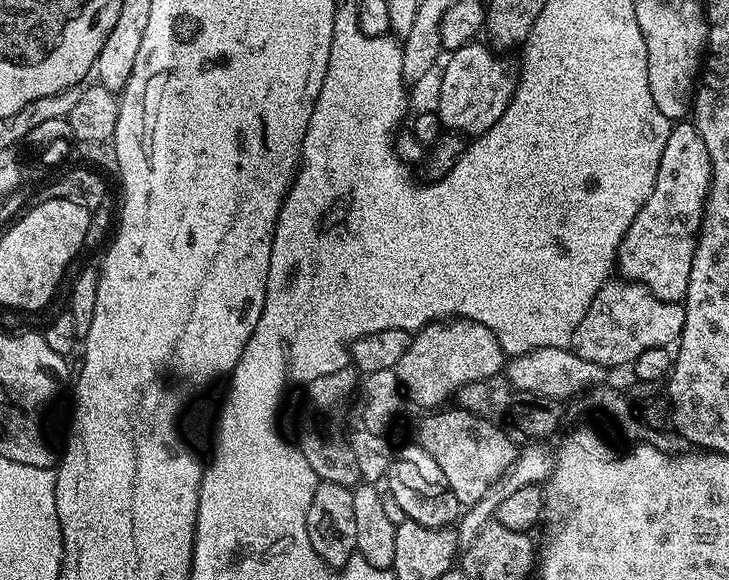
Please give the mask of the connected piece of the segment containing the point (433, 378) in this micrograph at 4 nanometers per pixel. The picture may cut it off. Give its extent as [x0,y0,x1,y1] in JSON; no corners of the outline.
[396,318,506,410]

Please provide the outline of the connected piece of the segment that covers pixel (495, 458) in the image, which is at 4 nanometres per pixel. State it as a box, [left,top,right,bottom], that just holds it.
[419,408,518,507]

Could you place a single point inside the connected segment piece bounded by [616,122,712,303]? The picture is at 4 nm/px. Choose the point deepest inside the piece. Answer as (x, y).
(657, 252)

